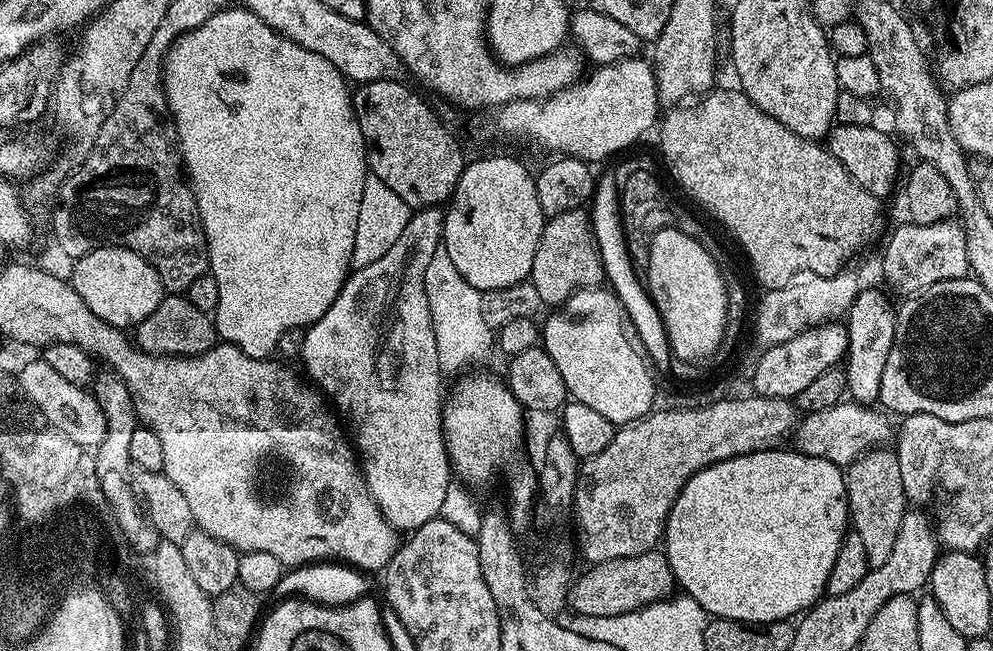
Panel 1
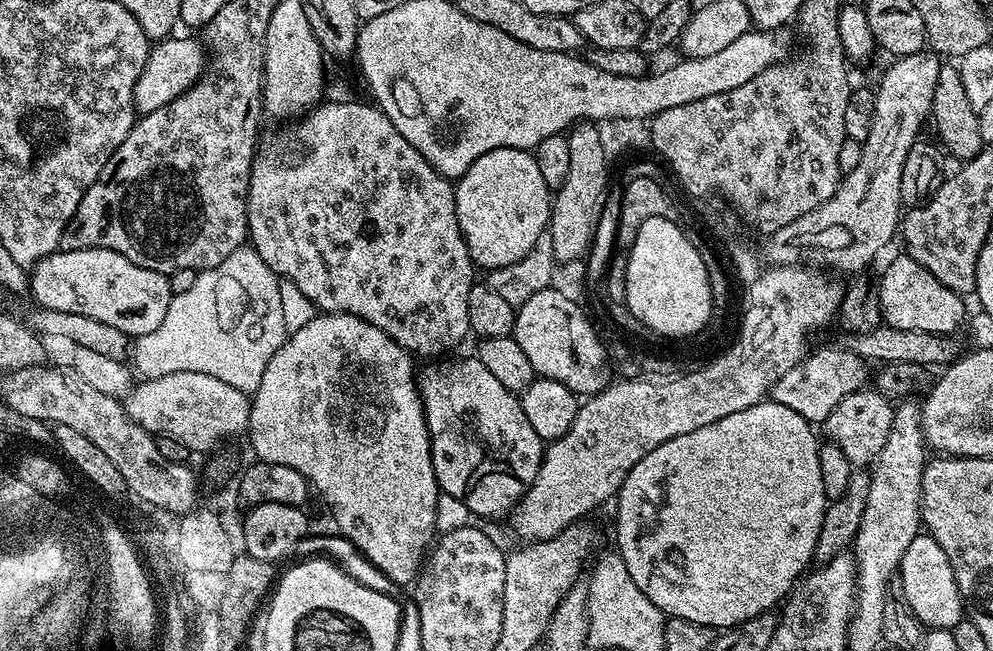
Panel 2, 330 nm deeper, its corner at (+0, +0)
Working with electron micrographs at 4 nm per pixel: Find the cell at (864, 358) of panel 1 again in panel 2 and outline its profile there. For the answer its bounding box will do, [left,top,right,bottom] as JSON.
[877,254,968,335]

